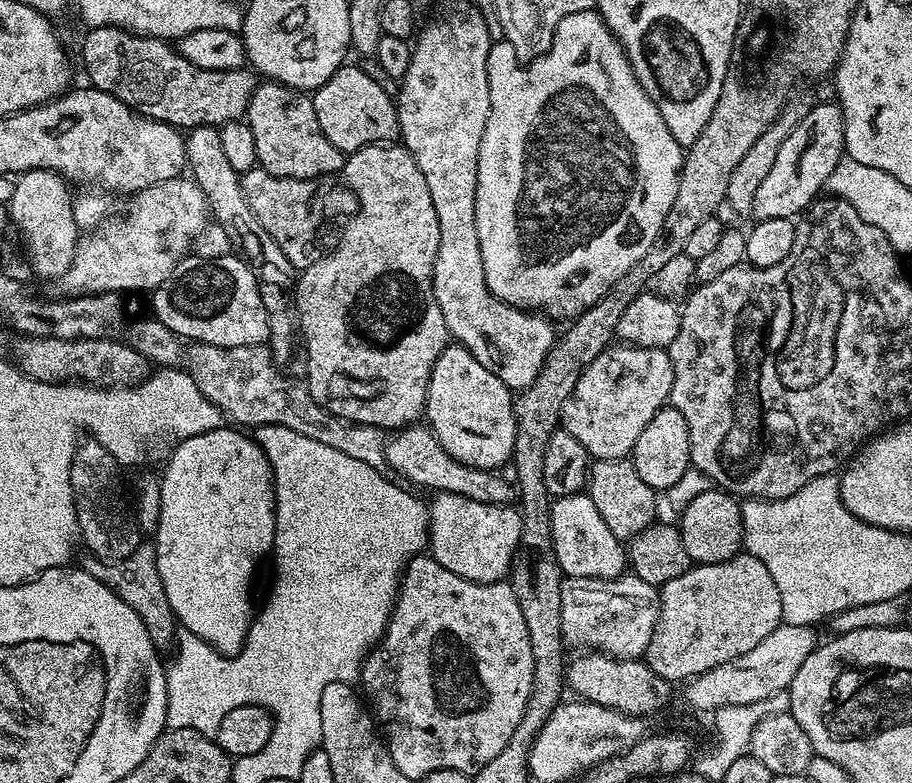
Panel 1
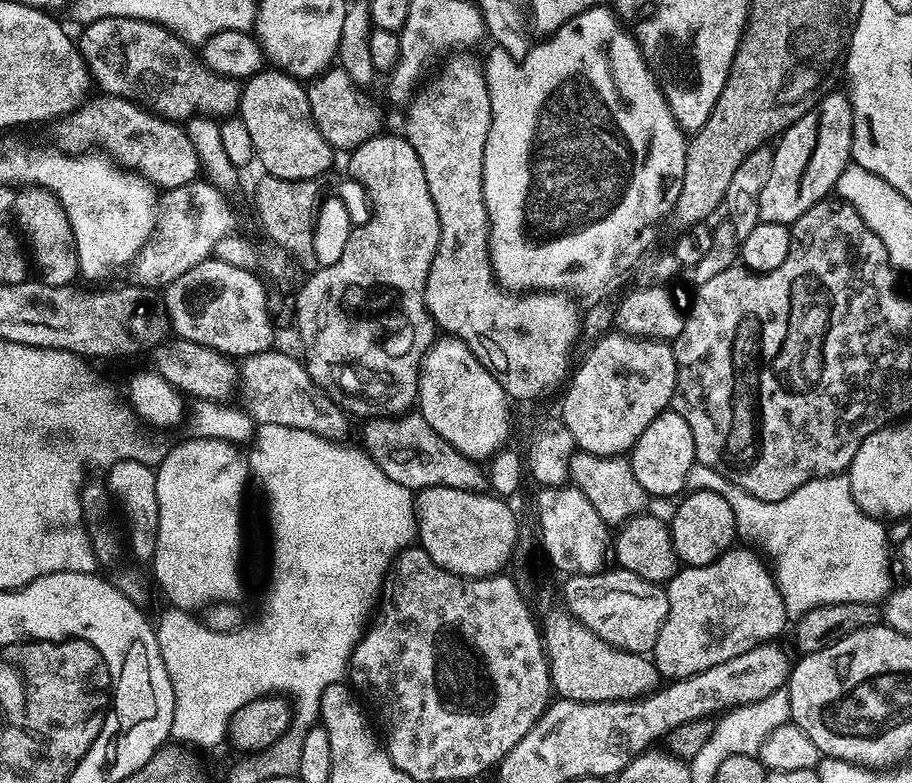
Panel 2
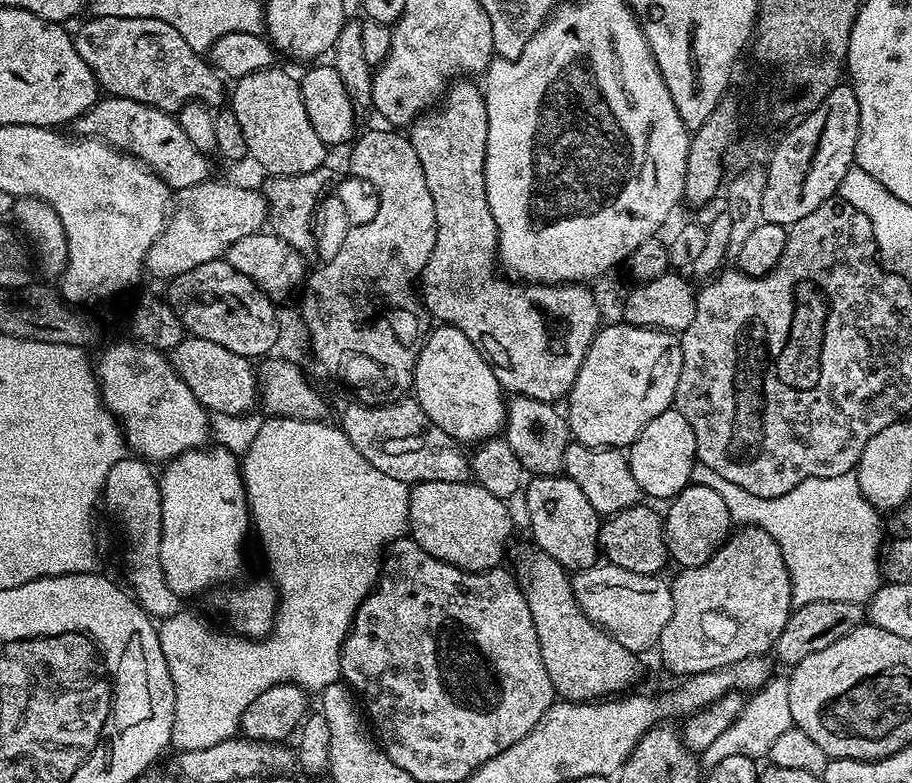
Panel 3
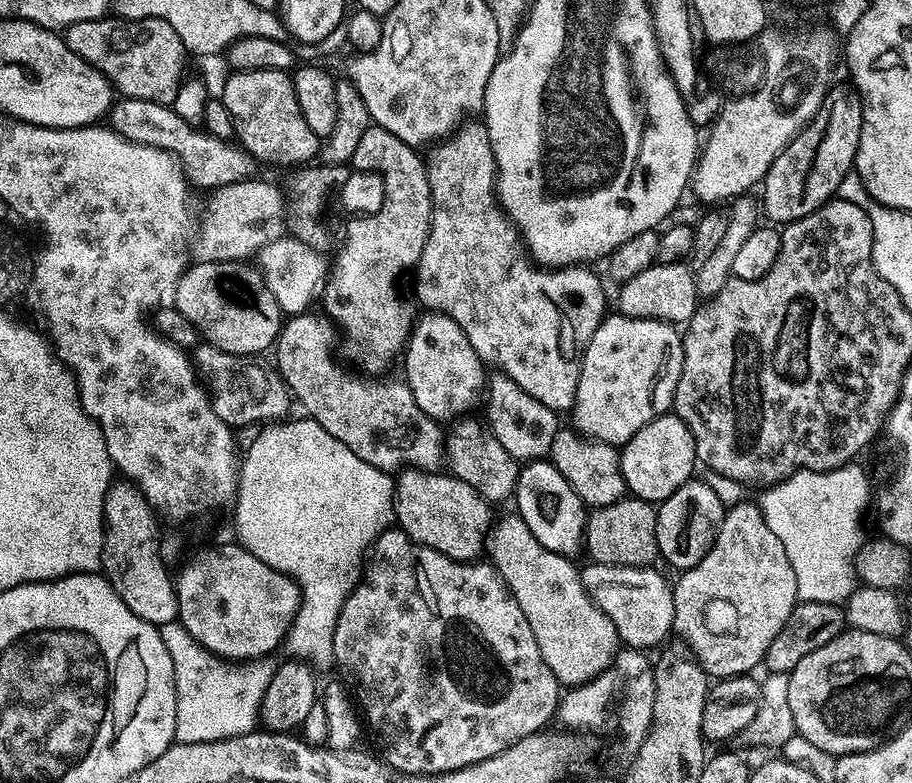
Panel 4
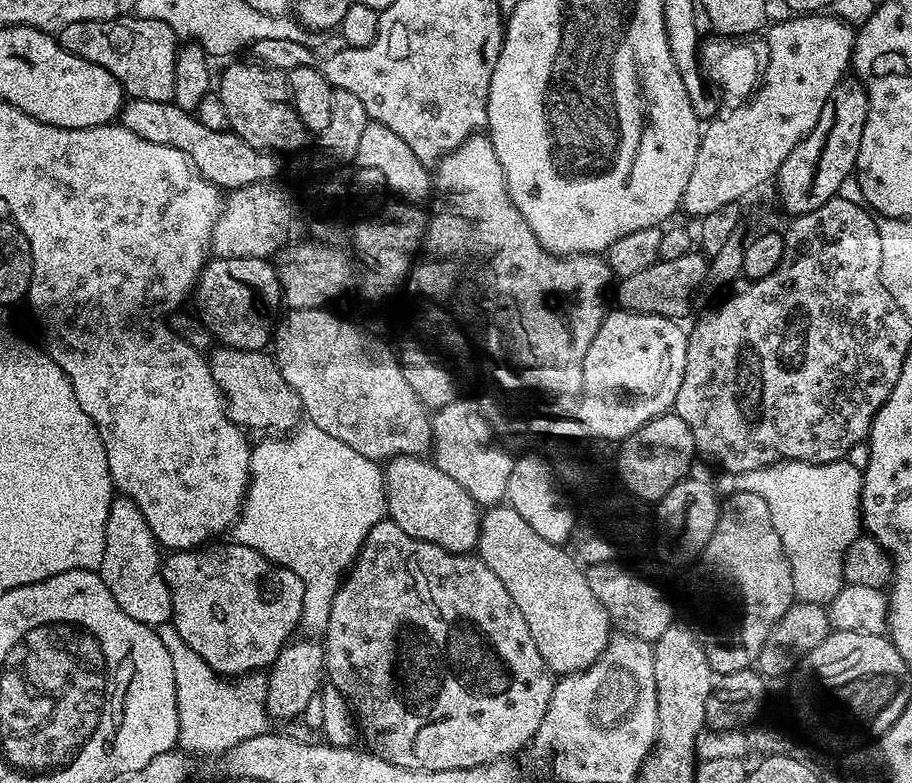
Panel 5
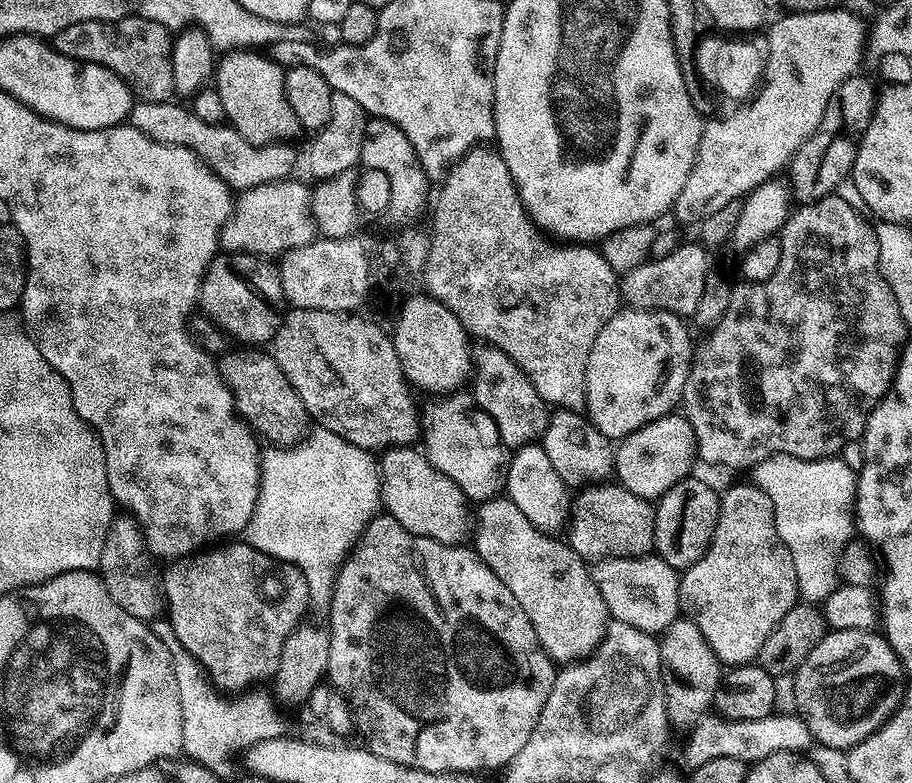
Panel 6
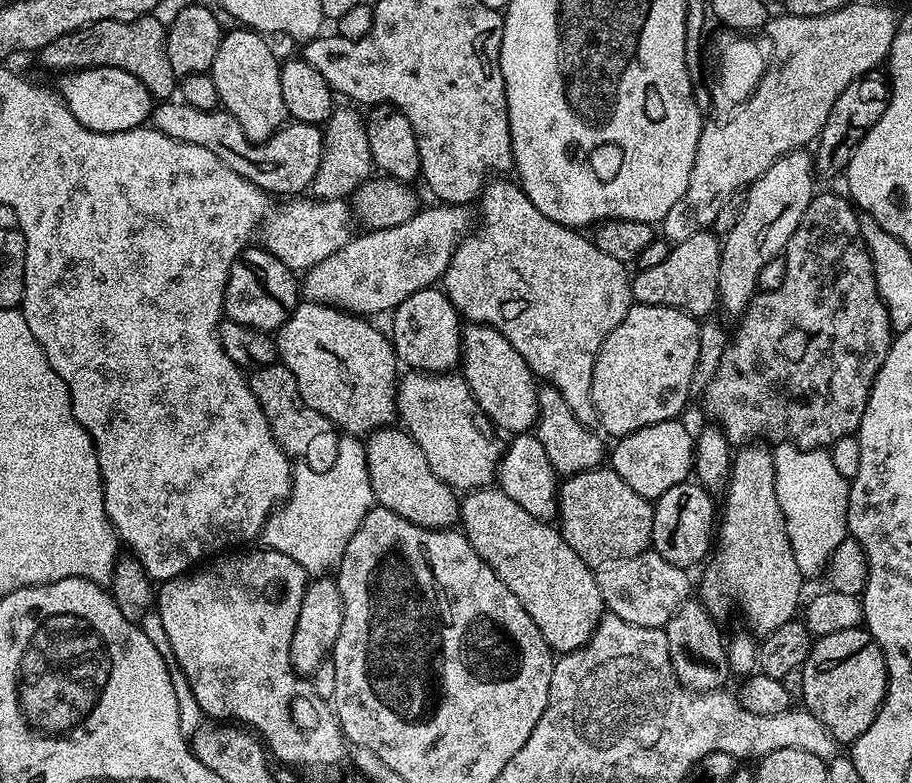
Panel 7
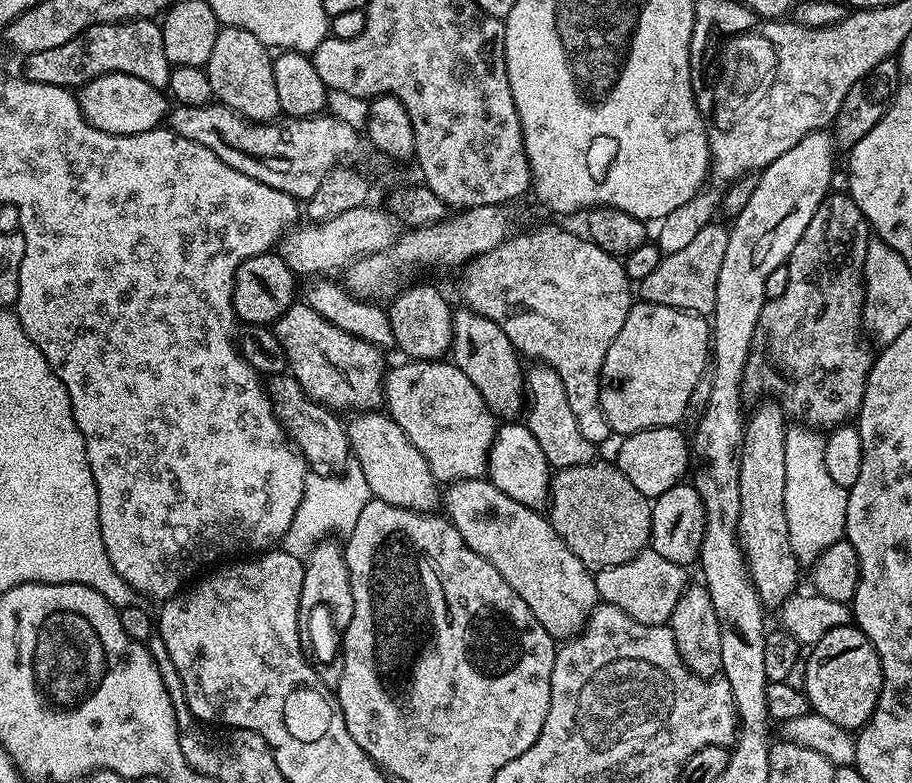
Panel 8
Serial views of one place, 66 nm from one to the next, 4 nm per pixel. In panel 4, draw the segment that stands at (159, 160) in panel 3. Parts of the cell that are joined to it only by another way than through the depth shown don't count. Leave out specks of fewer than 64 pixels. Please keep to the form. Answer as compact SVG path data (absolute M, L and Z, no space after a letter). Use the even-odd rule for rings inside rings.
M120 98L113 103L106 120L112 131L130 142L172 153L180 161L184 178L193 189L215 190L239 180L247 180L251 173L248 171L254 167L252 157L243 148L222 138L209 136L197 125L186 122L186 118L178 118L178 114L174 114L167 104Z

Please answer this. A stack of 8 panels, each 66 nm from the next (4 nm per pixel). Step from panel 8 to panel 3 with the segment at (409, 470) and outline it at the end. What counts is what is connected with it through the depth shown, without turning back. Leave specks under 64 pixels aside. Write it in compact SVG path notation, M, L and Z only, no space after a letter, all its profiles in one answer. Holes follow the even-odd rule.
M422 482L411 485L408 494L408 532L426 554L438 558L465 572L488 572L501 567L504 547L512 536L512 516L508 513L509 505L494 498L490 490L475 482Z

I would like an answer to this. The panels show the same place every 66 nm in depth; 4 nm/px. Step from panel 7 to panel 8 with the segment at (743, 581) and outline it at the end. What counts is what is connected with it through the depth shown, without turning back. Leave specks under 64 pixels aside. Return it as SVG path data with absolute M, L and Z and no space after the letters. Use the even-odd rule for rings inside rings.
M769 398L757 406L747 417L744 425L744 441L740 451L740 473L738 474L738 494L741 495L740 517L738 518L738 538L748 572L752 575L752 585L760 595L765 609L776 610L786 603L797 591L802 565L790 550L790 534L786 526L786 413L779 400Z

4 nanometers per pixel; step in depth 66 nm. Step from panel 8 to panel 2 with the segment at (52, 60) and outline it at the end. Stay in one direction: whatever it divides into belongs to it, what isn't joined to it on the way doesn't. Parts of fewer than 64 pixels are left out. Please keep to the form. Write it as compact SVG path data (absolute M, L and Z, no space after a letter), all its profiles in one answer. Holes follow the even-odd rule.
M98 18L98 22L90 22L83 25L81 36L78 36L78 47L80 49L80 57L86 62L88 67L89 77L94 81L101 93L106 96L117 96L123 100L129 100L135 104L140 105L141 108L148 109L154 115L160 116L164 120L174 120L183 122L192 116L210 116L213 118L227 118L237 111L240 107L240 90L242 87L241 81L231 80L229 76L218 74L214 70L207 68L200 59L199 55L189 45L185 44L183 40L179 40L174 33L166 30L162 26L158 26L154 22L146 22L145 20L135 20L134 18Z

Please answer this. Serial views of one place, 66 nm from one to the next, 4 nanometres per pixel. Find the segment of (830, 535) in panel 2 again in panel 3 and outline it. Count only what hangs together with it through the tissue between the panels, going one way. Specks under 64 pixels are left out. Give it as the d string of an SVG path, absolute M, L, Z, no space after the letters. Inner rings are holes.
M697 462L691 483L710 486L726 502L733 525L760 528L778 546L792 580L792 602L799 606L823 600L863 605L882 583L881 513L864 500L855 475L810 478L778 498L758 498L734 486L710 466Z

